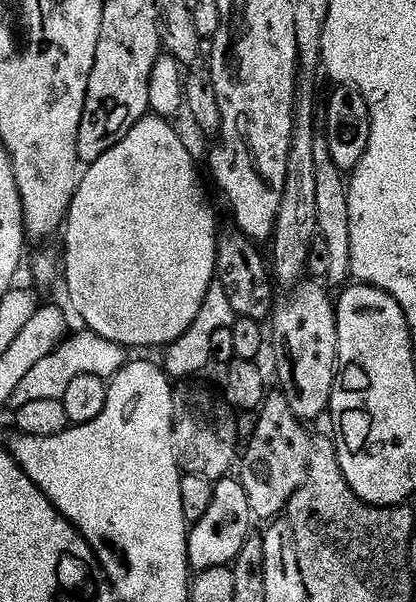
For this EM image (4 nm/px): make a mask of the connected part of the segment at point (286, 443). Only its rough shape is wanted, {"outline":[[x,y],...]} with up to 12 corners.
{"outline":[[267,392],[236,476],[255,518],[301,487],[312,433]]}

